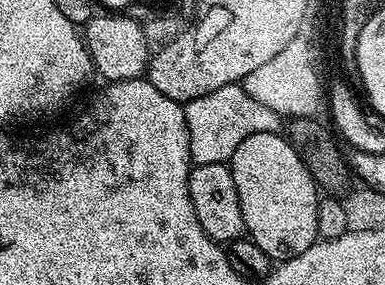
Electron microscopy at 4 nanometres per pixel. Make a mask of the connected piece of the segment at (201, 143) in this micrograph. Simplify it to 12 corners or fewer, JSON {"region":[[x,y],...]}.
{"region":[[242,83],[186,101],[195,164],[221,164],[284,117]]}

